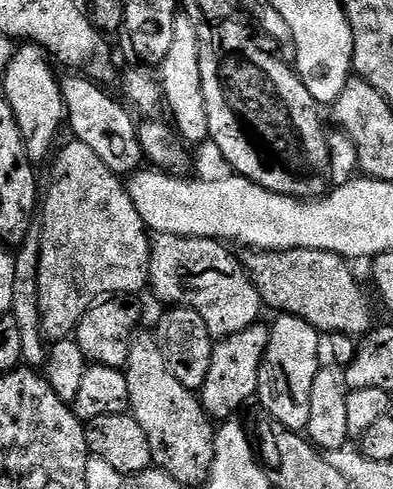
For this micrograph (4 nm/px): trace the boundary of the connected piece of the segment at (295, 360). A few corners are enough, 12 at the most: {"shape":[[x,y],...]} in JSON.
{"shape":[[284,313],[269,327],[255,396],[287,429],[311,421],[322,332]]}

